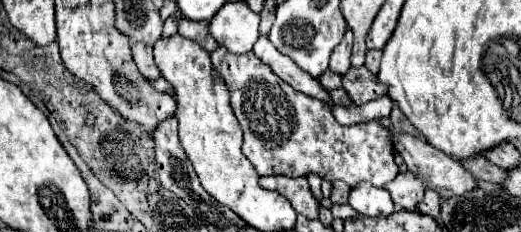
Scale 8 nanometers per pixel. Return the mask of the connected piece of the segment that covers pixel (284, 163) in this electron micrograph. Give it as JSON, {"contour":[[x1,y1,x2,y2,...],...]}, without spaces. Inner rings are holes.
{"contour":[[218,47,212,51,212,63,222,73,228,89,230,89,230,105,232,111,244,131,244,145,242,153,246,159,254,165,254,169,260,175,286,175,286,177,308,177,318,175,320,179,326,179,330,183,344,181,352,189,354,185,366,181,376,187,384,187,388,181,392,181,398,175,398,165,394,163,394,151,390,147,390,133,382,125,370,121,370,123,358,123,344,127,340,125,330,107,314,97,308,97,296,89,292,89,284,79,280,79,266,63,262,63,254,53,236,55,230,53,226,47]]}

